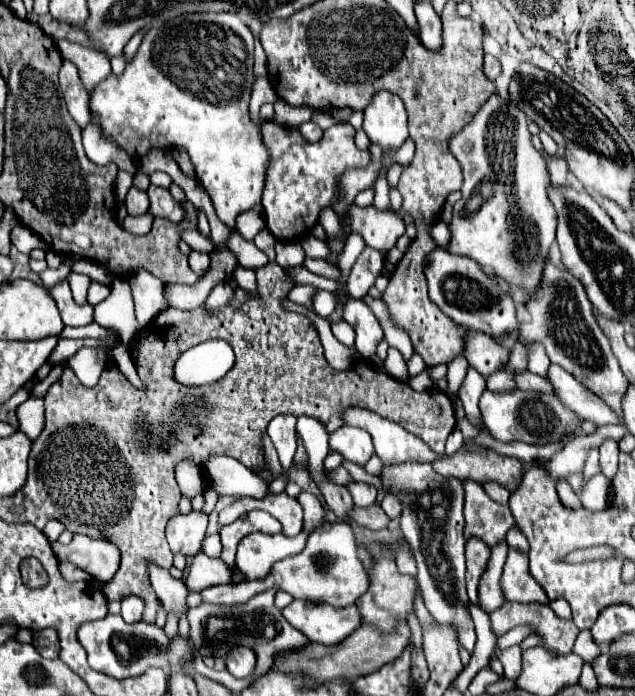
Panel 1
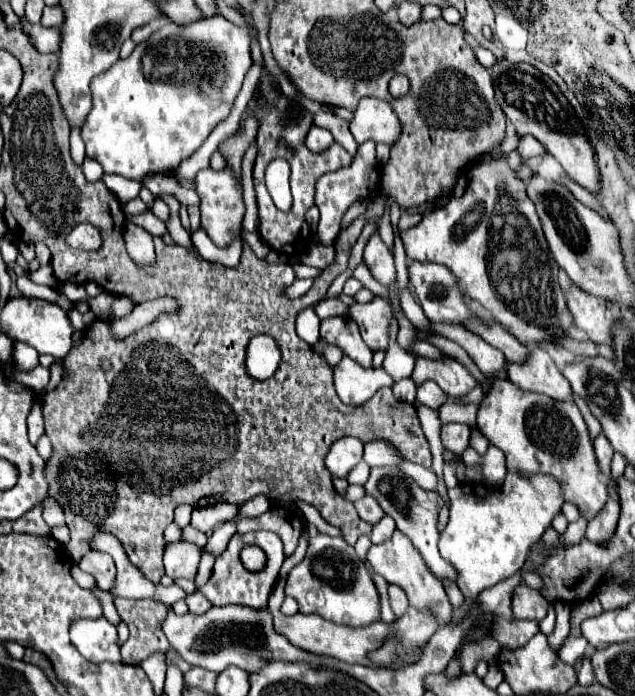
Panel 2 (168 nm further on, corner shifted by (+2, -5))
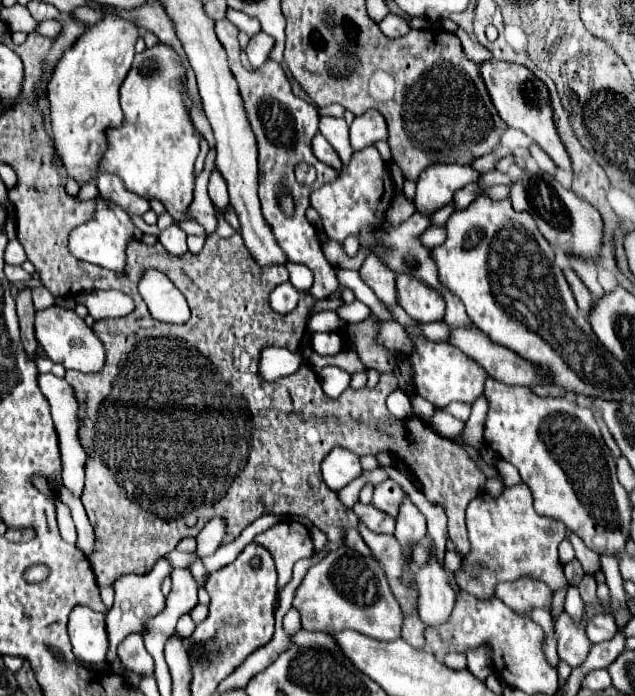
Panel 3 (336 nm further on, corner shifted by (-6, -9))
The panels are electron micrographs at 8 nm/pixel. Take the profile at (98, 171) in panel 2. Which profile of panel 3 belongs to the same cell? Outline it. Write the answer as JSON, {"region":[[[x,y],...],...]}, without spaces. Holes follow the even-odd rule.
{"region":[[[92,179],[90,183],[84,183],[78,191],[76,197],[80,197],[80,201],[88,201],[88,199],[94,199],[98,195],[98,189],[96,189],[96,179]]]}

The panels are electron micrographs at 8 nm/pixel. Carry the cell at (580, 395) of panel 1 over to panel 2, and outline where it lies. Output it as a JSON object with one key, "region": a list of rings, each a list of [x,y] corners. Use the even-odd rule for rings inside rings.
{"region":[[[534,347],[524,365],[508,363],[508,379],[524,391],[534,391],[556,401],[574,403],[574,393],[570,391],[572,387],[568,379],[558,371],[554,361],[542,347]]]}

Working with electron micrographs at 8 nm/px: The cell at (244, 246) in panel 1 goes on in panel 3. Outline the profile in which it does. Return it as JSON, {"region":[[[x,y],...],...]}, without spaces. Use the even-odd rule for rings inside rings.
{"region":[[[210,149],[204,164],[203,171],[195,180],[194,201],[190,205],[190,213],[194,217],[194,221],[198,221],[206,235],[216,233],[216,211],[208,199],[208,182],[212,171],[215,169],[215,149]]]}

